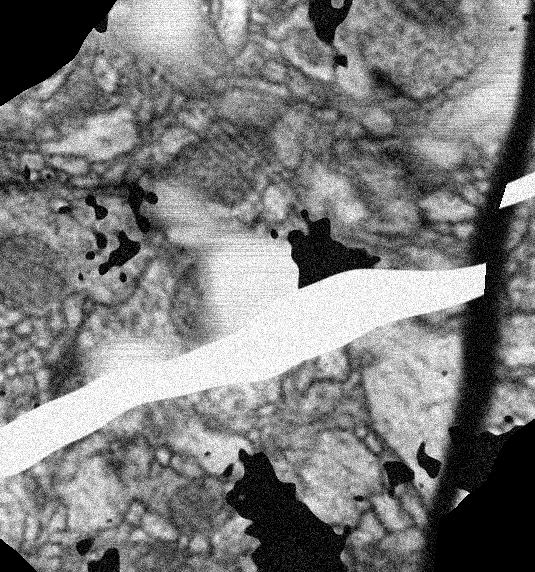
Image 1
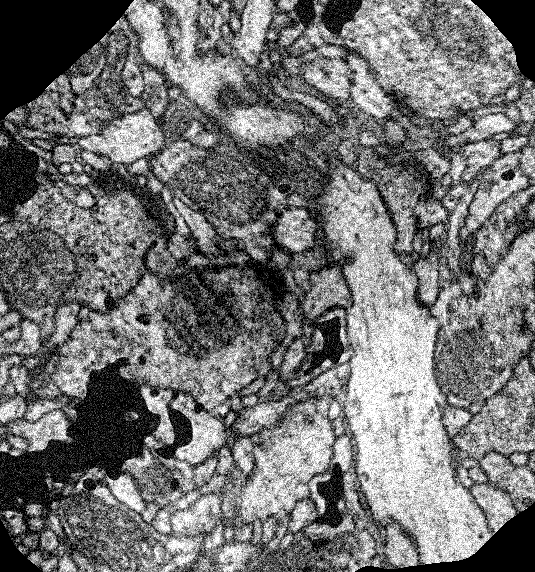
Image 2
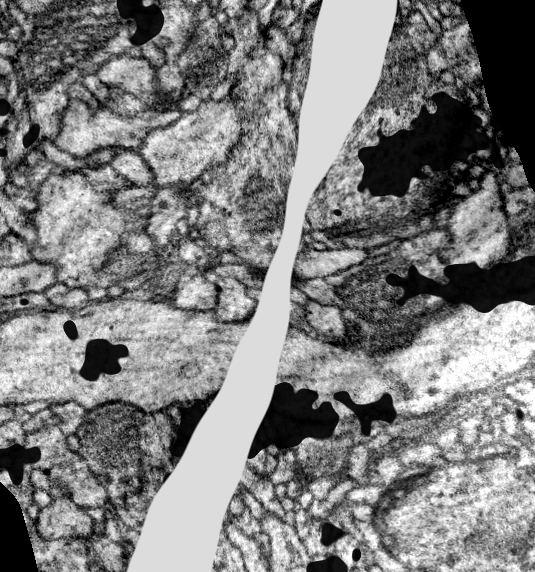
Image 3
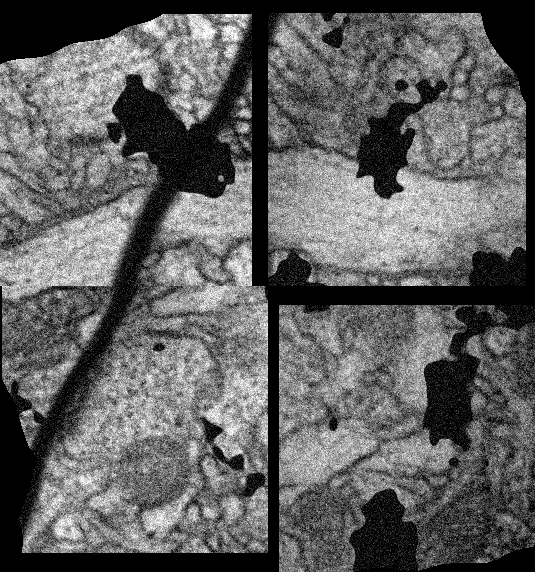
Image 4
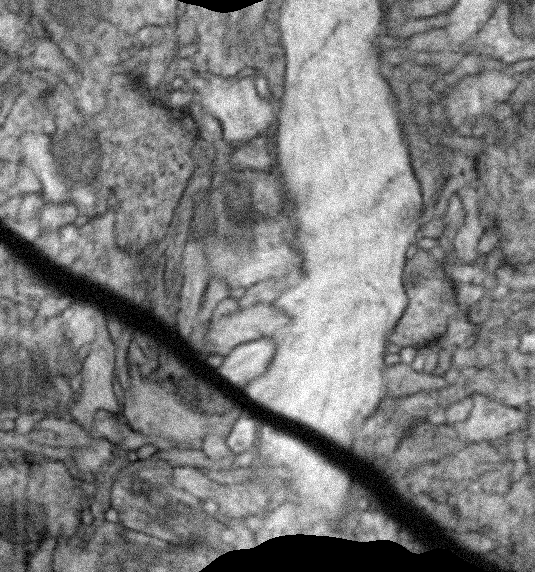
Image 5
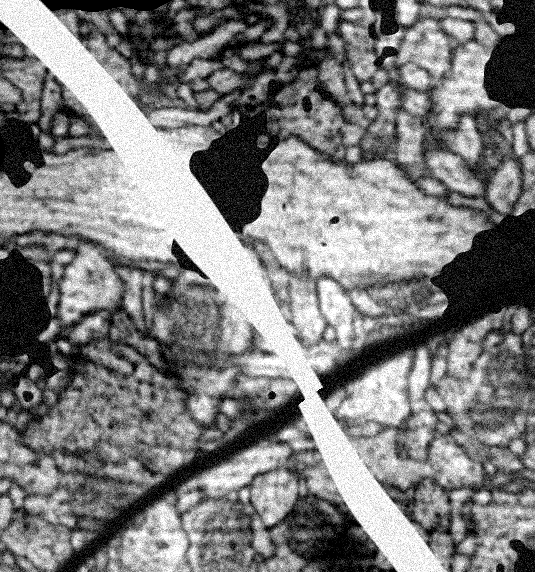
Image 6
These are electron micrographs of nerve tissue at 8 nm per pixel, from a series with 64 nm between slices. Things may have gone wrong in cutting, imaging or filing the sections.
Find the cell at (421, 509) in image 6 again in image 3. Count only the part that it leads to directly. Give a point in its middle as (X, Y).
(17, 137)

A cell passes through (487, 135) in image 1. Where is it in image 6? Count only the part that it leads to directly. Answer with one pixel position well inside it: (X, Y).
(360, 53)

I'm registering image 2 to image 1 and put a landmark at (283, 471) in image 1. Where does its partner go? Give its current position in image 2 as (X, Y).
(246, 460)

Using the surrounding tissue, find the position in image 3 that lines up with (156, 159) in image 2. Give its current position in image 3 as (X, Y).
(437, 247)

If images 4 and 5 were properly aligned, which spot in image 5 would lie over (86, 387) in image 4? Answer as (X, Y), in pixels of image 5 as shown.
(165, 107)

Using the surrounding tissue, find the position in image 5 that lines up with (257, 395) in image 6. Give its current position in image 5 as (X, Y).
(164, 311)

